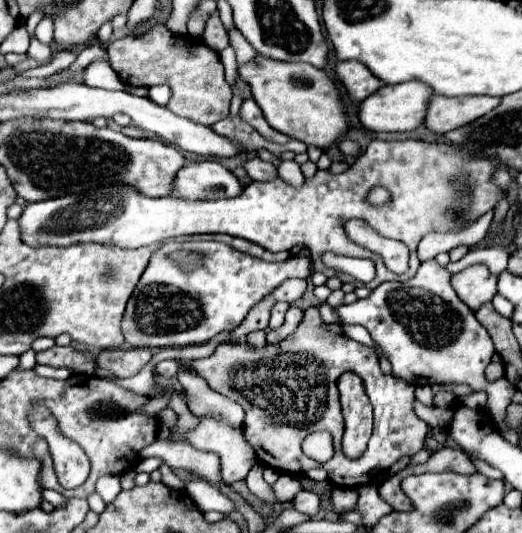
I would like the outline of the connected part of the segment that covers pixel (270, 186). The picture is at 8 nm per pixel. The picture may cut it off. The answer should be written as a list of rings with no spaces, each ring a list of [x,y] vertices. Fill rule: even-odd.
[[[371,141],[369,147],[357,157],[357,161],[343,173],[331,175],[329,171],[317,171],[313,177],[305,179],[301,187],[291,187],[283,179],[275,181],[253,181],[251,185],[245,187],[243,195],[235,199],[217,199],[217,201],[183,201],[175,197],[165,197],[165,199],[151,199],[145,197],[141,191],[129,185],[117,185],[117,187],[103,187],[103,189],[91,189],[85,193],[77,195],[63,195],[55,199],[45,199],[45,201],[35,201],[27,203],[23,209],[23,215],[19,217],[21,225],[21,237],[27,245],[73,245],[73,243],[83,243],[83,241],[99,241],[105,245],[123,245],[127,247],[143,247],[151,243],[159,243],[165,239],[173,239],[179,235],[195,235],[195,233],[229,233],[233,237],[241,237],[247,241],[253,241],[267,251],[291,251],[293,247],[305,247],[309,249],[311,255],[311,267],[313,271],[321,271],[327,277],[339,275],[333,269],[327,269],[321,263],[321,253],[323,251],[333,251],[339,255],[347,257],[367,257],[375,263],[375,279],[369,283],[355,281],[353,277],[341,277],[343,283],[353,283],[355,287],[367,287],[375,289],[383,281],[407,281],[417,273],[419,259],[417,259],[417,243],[431,231],[455,231],[459,225],[467,225],[487,211],[495,209],[495,205],[505,197],[505,191],[499,189],[491,179],[493,173],[497,171],[497,165],[487,159],[487,157],[475,157],[469,151],[461,149],[459,145],[433,145],[427,149],[425,141]],[[373,187],[383,187],[389,191],[391,199],[385,205],[369,205],[367,195]],[[349,219],[363,219],[369,223],[381,237],[389,239],[399,239],[403,241],[409,251],[411,251],[411,261],[409,269],[403,275],[395,275],[385,269],[381,259],[371,253],[369,249],[353,243],[347,233],[345,233],[345,221]]]

